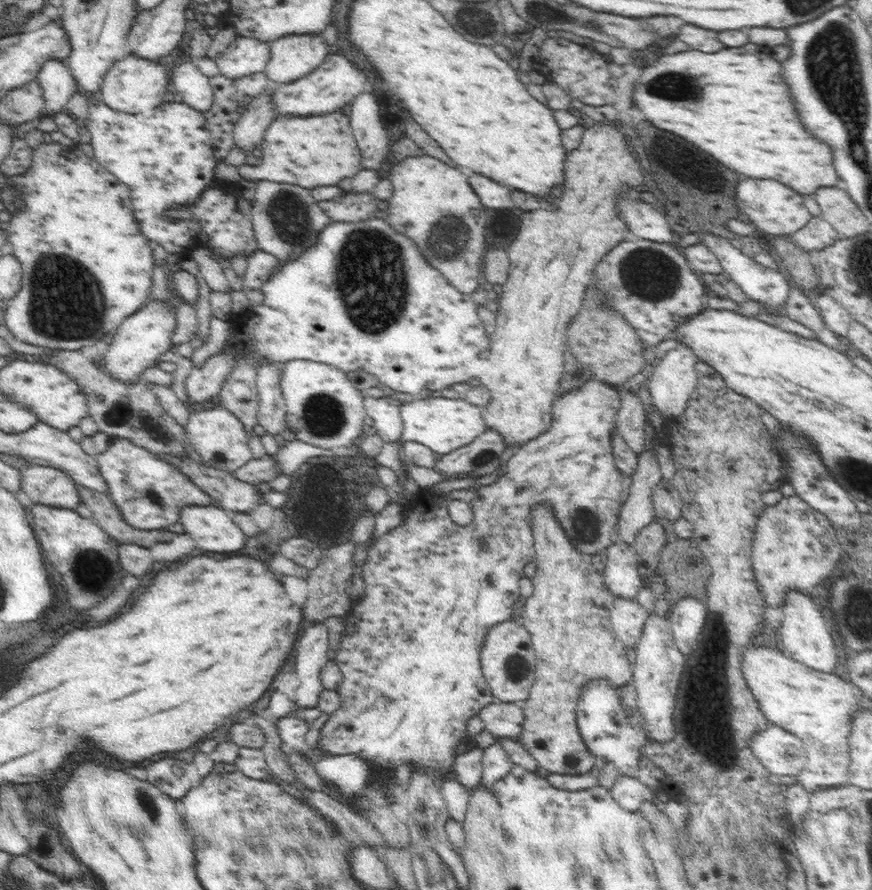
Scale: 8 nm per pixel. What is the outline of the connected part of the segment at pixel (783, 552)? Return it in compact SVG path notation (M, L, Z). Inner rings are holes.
M798 495L783 497L775 507L767 508L759 517L755 526L752 543L753 573L761 588L766 606L776 608L785 604L786 594L790 590L797 590L802 594L812 594L812 588L817 584L826 584L832 570L839 564L838 560L844 553L832 523L824 514L812 509L804 499Z

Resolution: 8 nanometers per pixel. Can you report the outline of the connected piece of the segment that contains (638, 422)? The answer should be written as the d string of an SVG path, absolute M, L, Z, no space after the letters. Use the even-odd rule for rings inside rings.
M624 390L620 392L622 406L616 414L616 432L624 438L628 448L640 456L644 452L644 438L642 437L642 428L644 426L644 404L638 394L631 394Z

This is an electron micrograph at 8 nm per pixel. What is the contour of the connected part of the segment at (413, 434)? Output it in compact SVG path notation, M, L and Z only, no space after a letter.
M424 394L422 398L402 405L400 414L403 422L402 442L418 442L442 455L470 444L487 430L480 408L464 400L450 400Z

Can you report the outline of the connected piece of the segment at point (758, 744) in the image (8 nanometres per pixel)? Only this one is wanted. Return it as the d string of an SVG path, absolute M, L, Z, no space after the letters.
M769 724L749 738L754 756L770 773L798 775L805 761L801 740L779 726Z

